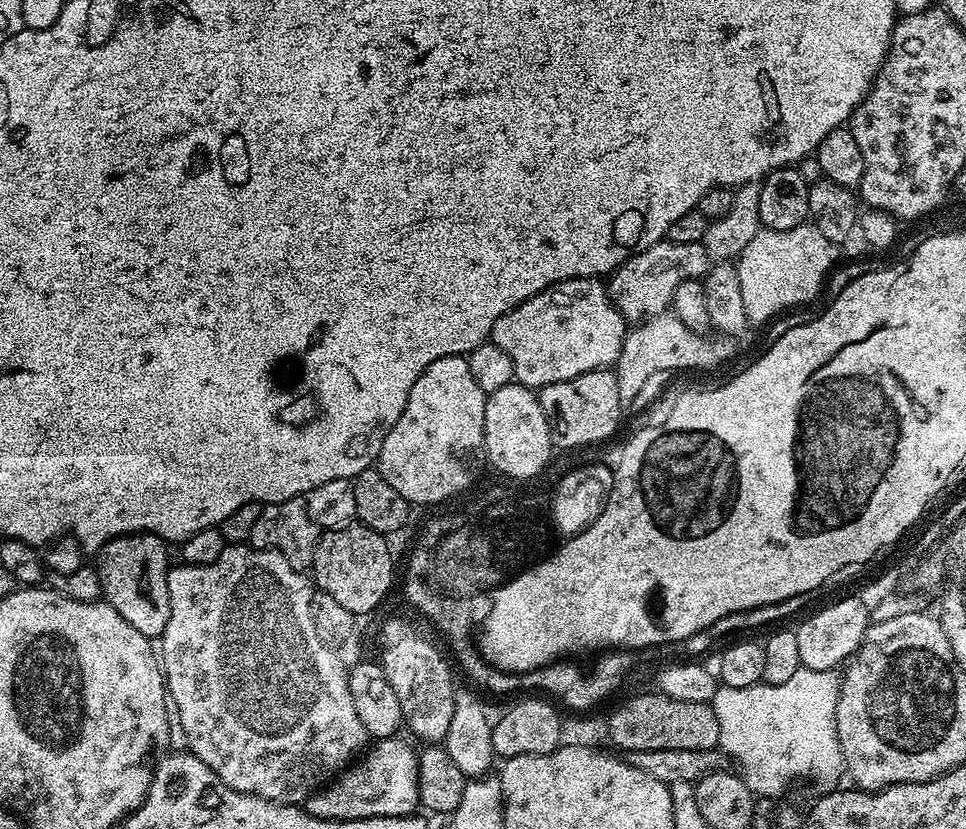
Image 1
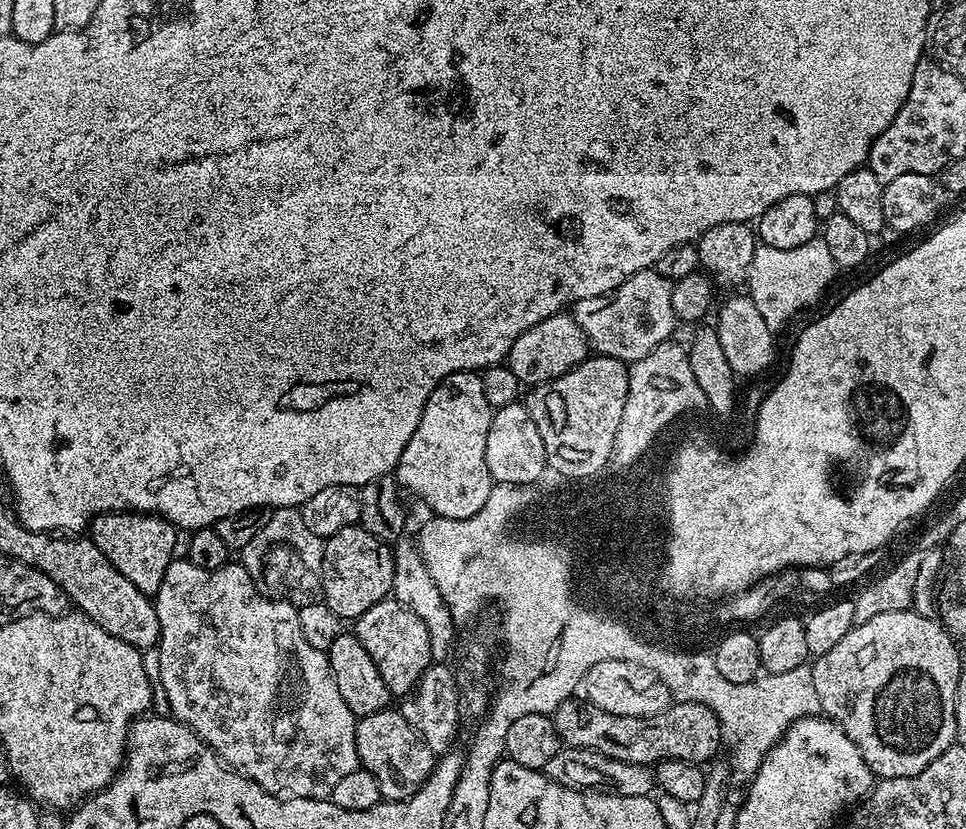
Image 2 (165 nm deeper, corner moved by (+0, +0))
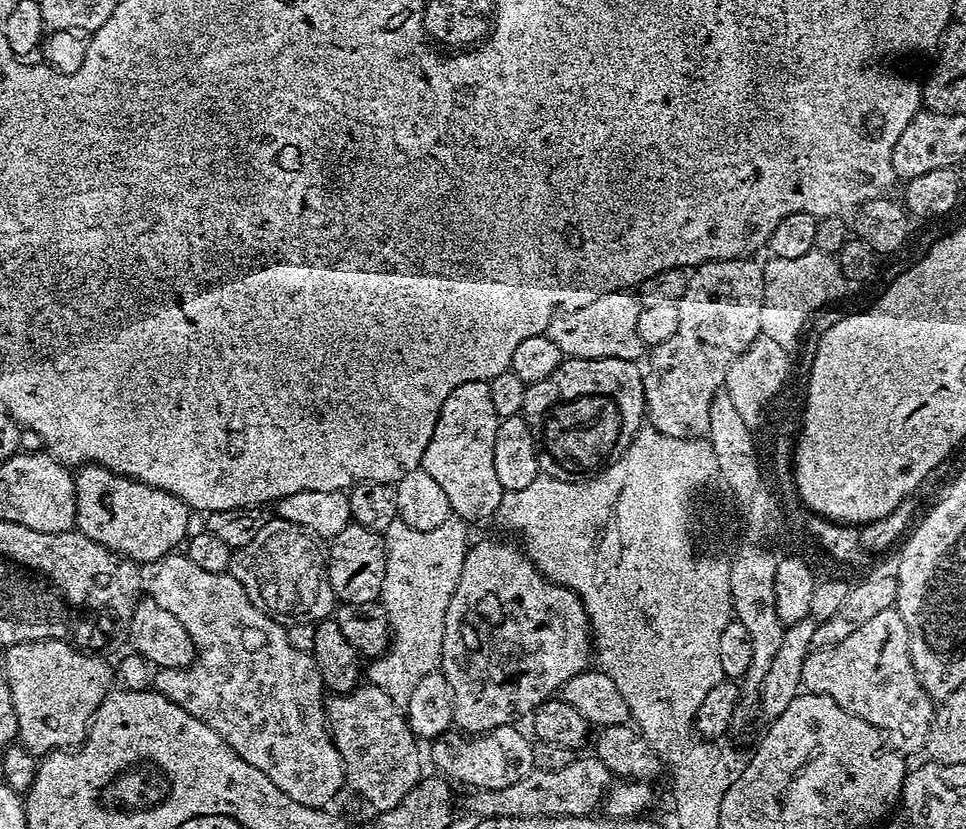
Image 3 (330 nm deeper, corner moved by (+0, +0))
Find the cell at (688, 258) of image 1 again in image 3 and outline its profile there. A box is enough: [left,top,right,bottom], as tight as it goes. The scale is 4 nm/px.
[546,291,646,361]

